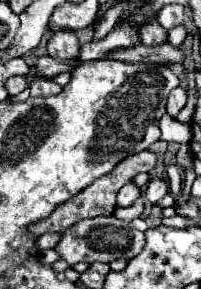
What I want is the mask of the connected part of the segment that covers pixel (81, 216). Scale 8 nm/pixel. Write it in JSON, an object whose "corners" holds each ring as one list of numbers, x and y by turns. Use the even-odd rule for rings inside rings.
{"corners":[[149,150,139,152,139,154,131,154,129,158,125,158,125,162,119,162,117,168,111,174,97,178,93,184,89,184,85,190,81,190,81,194,75,194,69,202,57,206,57,210,49,218,45,218,43,222,37,222,37,226,31,226,33,234,63,232,63,230,67,230,69,226,73,226,79,220,87,220,87,218,95,218,95,216,111,216,113,210,115,210,115,198,117,198,117,192,121,190,121,186,125,182,129,182,133,176,141,174,141,172,151,172,155,162,157,162,157,156,153,152,149,152]]}

